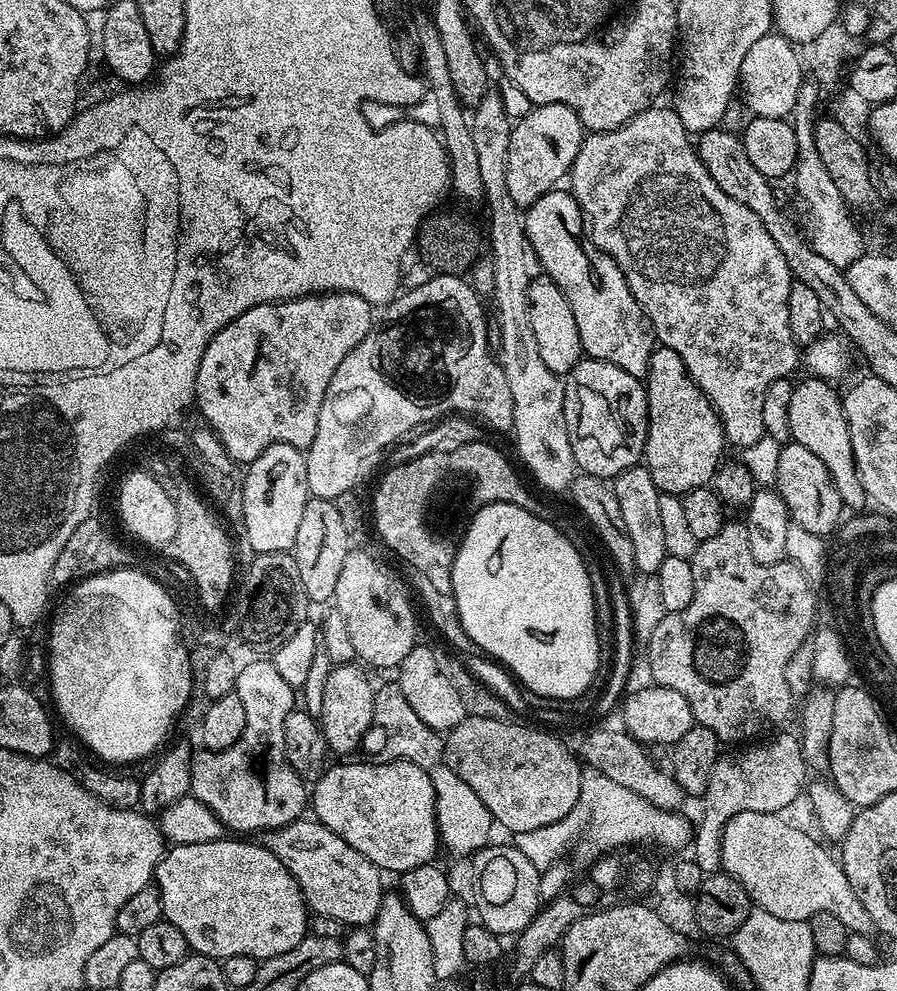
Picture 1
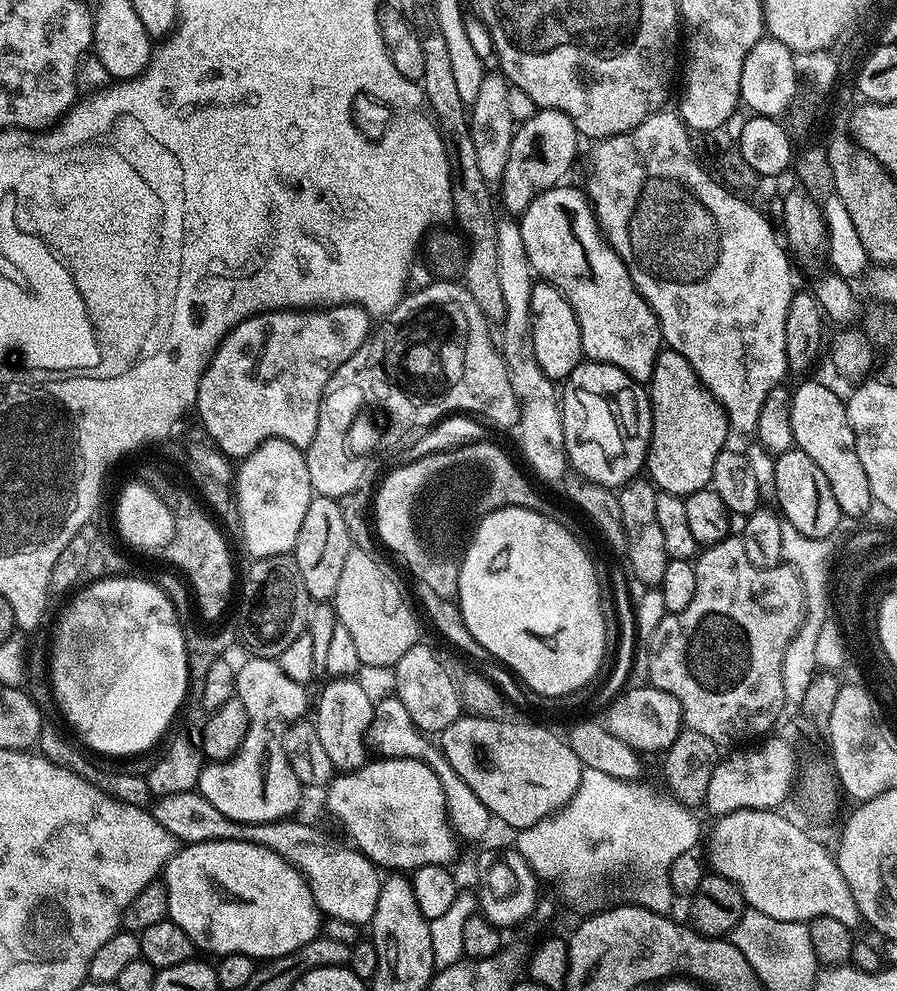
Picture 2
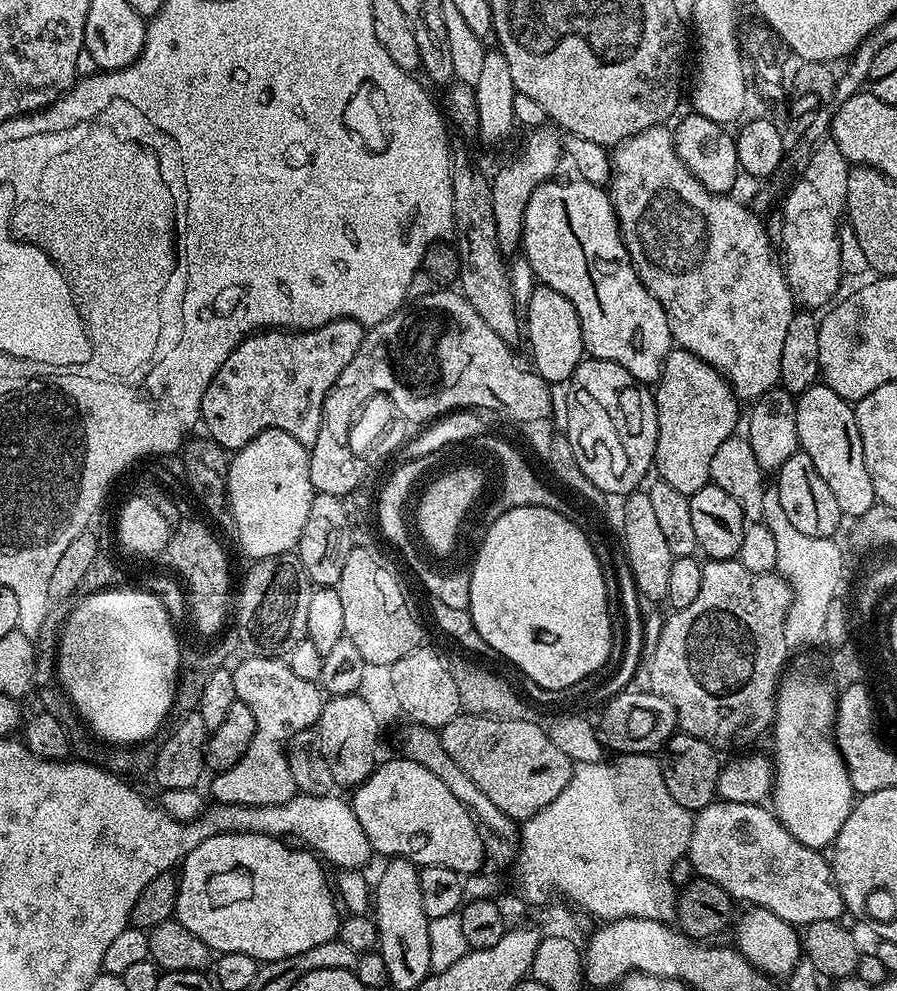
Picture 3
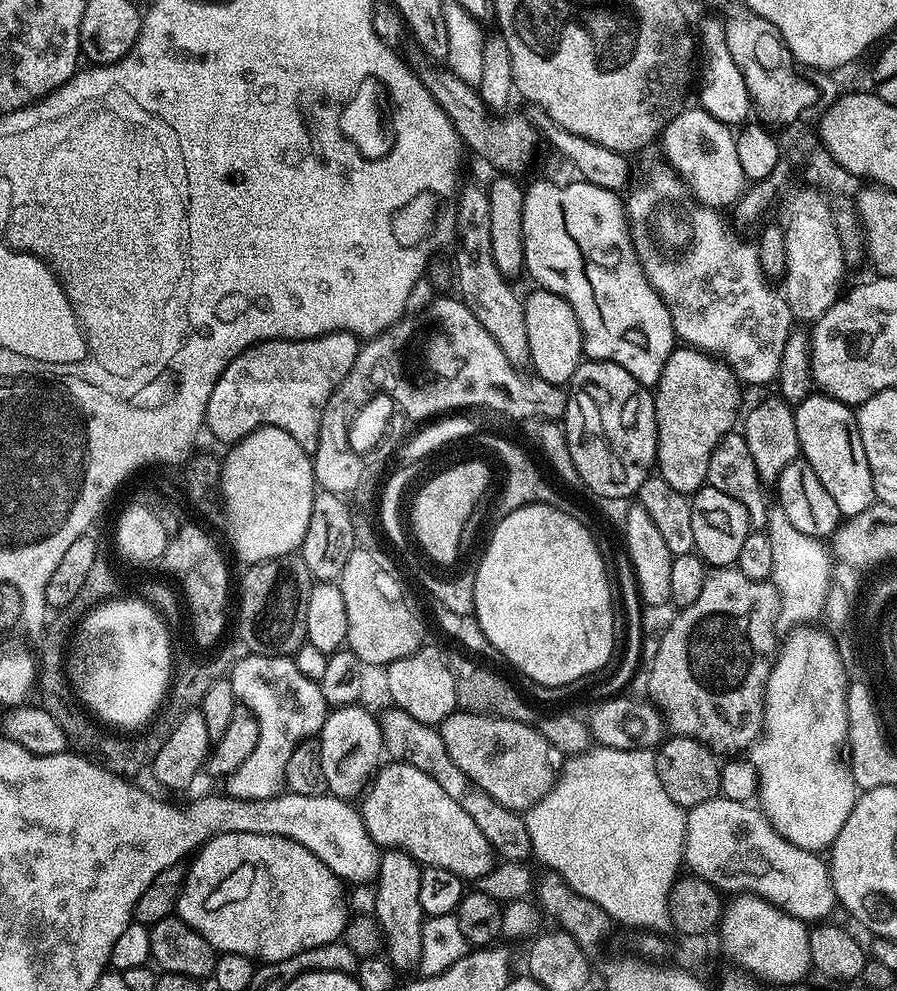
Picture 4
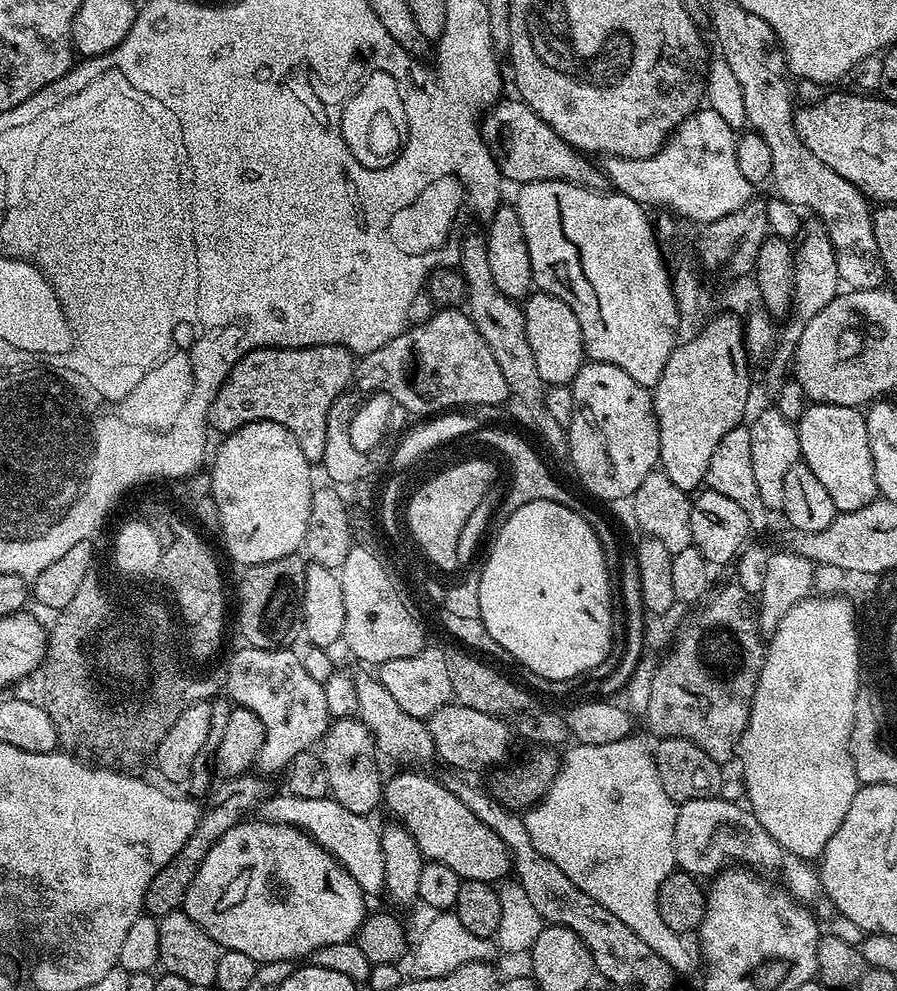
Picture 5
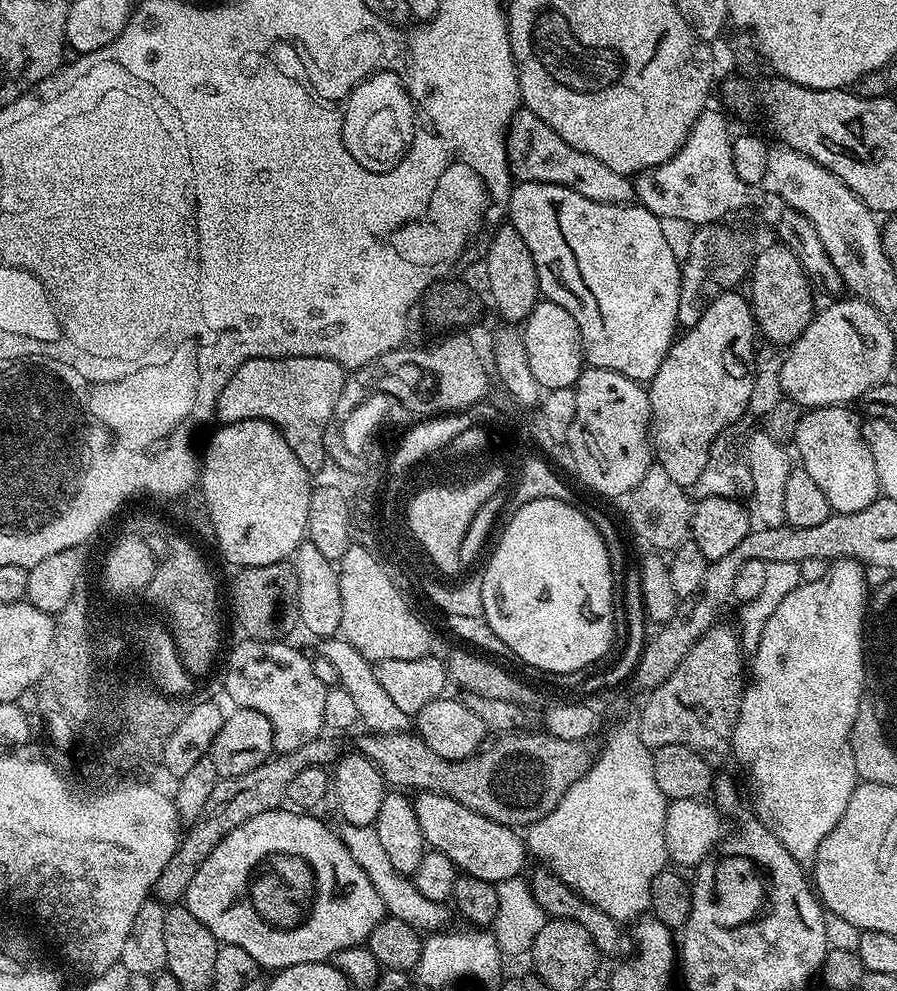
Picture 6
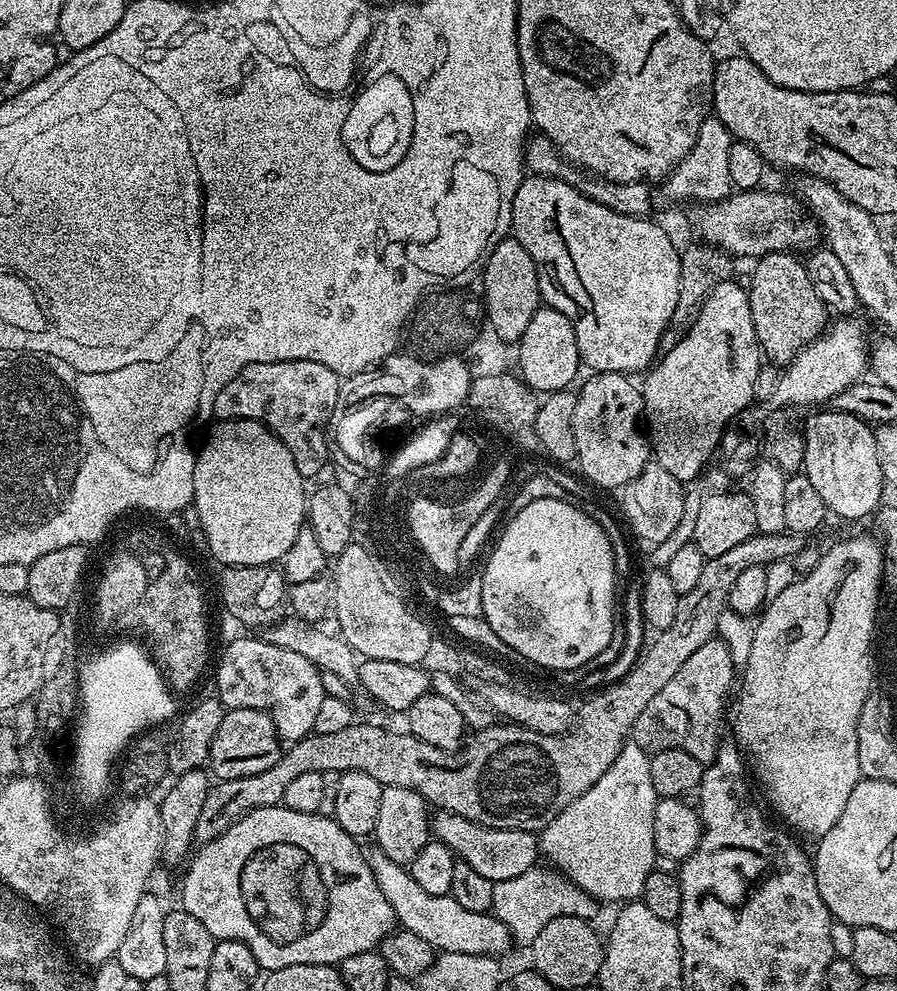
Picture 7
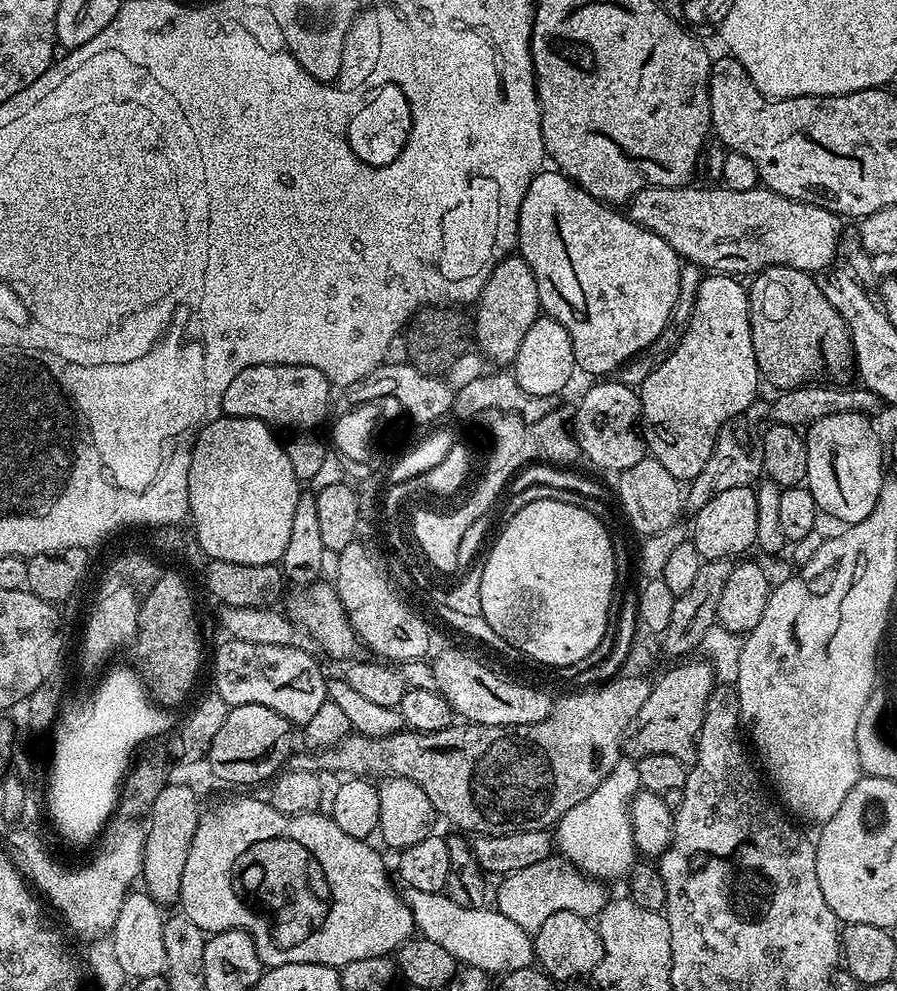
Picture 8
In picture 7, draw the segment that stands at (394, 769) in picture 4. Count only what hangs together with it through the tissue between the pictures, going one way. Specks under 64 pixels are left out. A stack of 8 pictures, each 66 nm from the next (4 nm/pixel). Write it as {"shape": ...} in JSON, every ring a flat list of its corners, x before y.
{"shape":[[441,811,435,813,430,828,435,839,442,841,452,851,457,861,470,866,470,870,474,870,474,874,482,874,482,878,493,882,506,878,518,878,518,874,526,874,526,870,537,867,542,856,540,841,535,832,482,826,478,822,470,822,458,814]]}

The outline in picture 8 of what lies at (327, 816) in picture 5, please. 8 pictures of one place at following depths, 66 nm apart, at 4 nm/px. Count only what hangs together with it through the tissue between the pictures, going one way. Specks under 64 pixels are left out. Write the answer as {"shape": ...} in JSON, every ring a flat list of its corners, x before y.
{"shape":[[405,887,404,905,412,915,415,931,421,937,442,946,461,965,477,968,487,974,503,974,531,968,534,964,534,940,522,926,515,924,495,906,467,908,458,906,444,892,427,892]]}

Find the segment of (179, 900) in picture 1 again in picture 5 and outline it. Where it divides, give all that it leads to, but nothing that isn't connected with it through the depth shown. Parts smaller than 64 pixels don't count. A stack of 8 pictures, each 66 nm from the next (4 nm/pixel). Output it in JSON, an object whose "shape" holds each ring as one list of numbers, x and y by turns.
{"shape":[[248,818,226,830,226,834,222,834,222,838,210,850,210,854,206,854,202,866,198,866,198,874,194,874,194,882,190,882,190,890,186,894,182,910,191,920,198,922,198,926,202,926,202,930,206,930,206,934,210,934,210,938,214,938,214,942,219,944,221,949,238,950,242,954,250,954,250,958,254,958,260,964,269,964,279,960,296,962,299,961,299,956,311,957,312,953,317,952,322,946,334,946,338,942,351,941,366,917,364,900,366,901,366,893,358,886,358,882,354,882,347,870,321,844,315,844,305,832,301,832,299,828,292,828,289,824,272,824,269,820]]}

